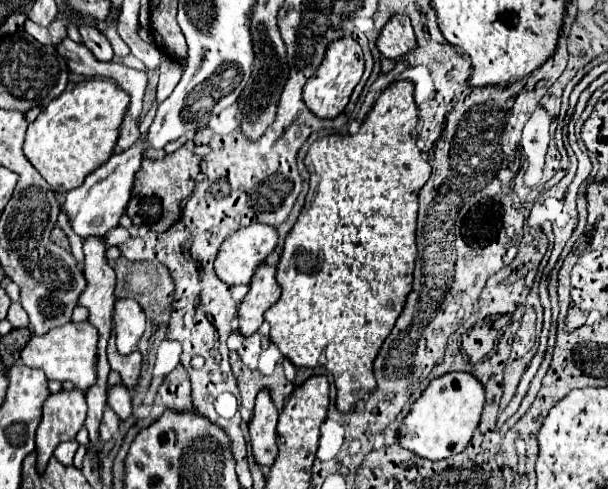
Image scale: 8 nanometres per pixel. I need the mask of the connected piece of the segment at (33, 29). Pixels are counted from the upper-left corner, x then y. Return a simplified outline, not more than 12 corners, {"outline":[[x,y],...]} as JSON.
{"outline":[[24,22],[26,30],[36,42],[50,44],[48,28]]}

